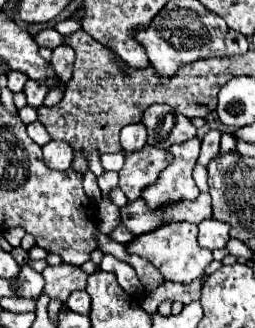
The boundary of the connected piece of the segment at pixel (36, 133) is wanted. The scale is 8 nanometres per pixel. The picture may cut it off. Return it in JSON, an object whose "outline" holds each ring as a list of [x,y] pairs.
{"outline":[[[39,121],[29,123],[29,125],[27,125],[27,133],[29,133],[29,137],[31,137],[37,145],[41,145],[41,147],[43,147],[47,141],[51,141],[49,133],[45,131],[45,127],[43,127]]]}

